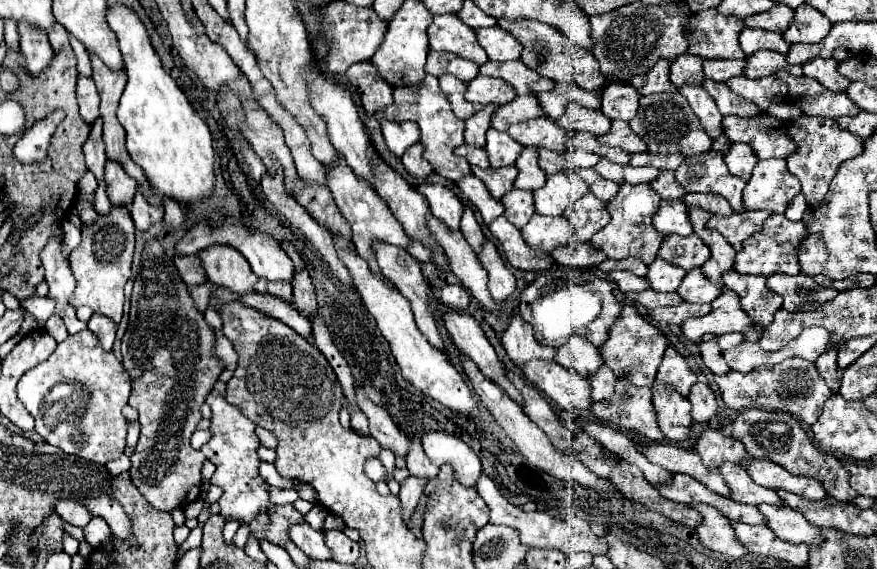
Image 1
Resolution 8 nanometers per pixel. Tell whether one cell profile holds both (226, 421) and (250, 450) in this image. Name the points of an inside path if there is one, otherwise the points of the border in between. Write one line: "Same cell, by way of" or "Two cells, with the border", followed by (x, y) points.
Same cell, by way of (235, 440)

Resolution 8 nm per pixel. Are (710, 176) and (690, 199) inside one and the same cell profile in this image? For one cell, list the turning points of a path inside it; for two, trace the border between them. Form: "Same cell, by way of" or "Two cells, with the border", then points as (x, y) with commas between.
Two cells, with the border (686, 193), (720, 194), (729, 201), (734, 213)

